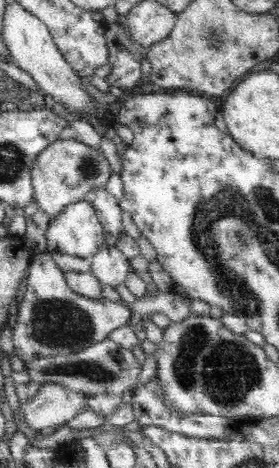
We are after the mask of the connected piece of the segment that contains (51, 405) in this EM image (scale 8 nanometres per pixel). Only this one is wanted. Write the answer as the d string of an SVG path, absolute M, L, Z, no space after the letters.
M43 383L29 405L21 406L25 424L40 430L77 418L88 407L88 394L63 383Z

